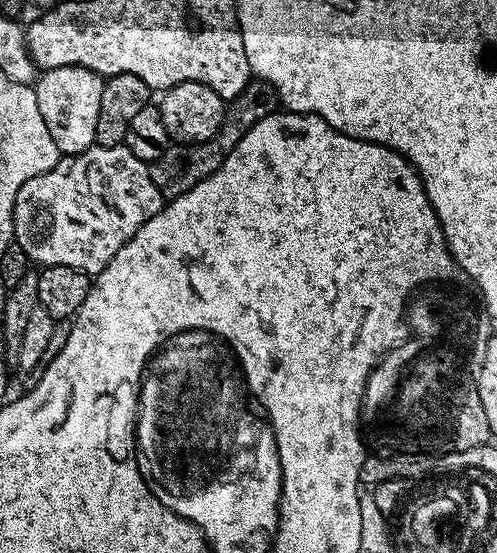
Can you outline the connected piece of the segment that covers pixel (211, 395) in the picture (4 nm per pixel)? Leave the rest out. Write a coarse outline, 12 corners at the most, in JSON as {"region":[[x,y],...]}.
{"region":[[214,332],[151,357],[147,488],[257,498],[283,467]]}

